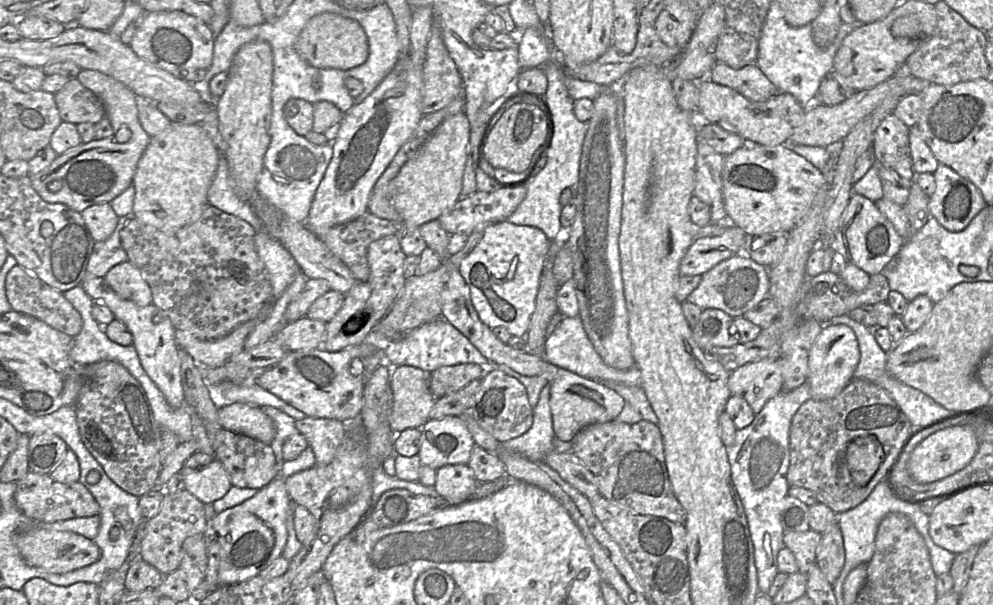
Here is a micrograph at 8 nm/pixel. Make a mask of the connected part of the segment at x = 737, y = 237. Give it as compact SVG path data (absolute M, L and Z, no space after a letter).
M729 224L725 231L714 237L695 240L684 254L679 272L684 276L702 276L720 262L741 253L746 241L742 229Z

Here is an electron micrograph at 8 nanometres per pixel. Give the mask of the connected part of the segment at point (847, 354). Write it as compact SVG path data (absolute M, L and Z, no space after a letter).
M845 324L822 325L808 357L809 373L807 383L810 387L811 398L827 400L834 398L854 379L854 371L860 360L857 337Z

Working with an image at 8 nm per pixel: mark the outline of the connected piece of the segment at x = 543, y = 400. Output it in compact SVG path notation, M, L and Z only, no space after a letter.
M549 383L541 390L538 403L533 408L533 422L523 435L501 442L507 451L518 453L530 461L544 462L545 456L553 451L555 438L552 427Z

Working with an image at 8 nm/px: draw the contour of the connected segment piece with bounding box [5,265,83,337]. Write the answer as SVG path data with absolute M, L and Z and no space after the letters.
M19 265L14 266L8 272L5 279L5 293L14 312L34 317L71 337L78 335L83 328L83 320L80 313L64 297L62 292L48 286Z

